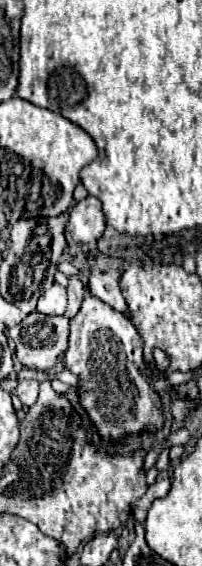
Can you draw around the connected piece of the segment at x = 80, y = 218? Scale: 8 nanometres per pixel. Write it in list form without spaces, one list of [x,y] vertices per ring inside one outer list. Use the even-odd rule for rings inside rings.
[[[87,196],[75,202],[73,210],[69,212],[67,224],[71,236],[79,244],[93,244],[105,232],[105,214],[103,204],[95,196]]]

